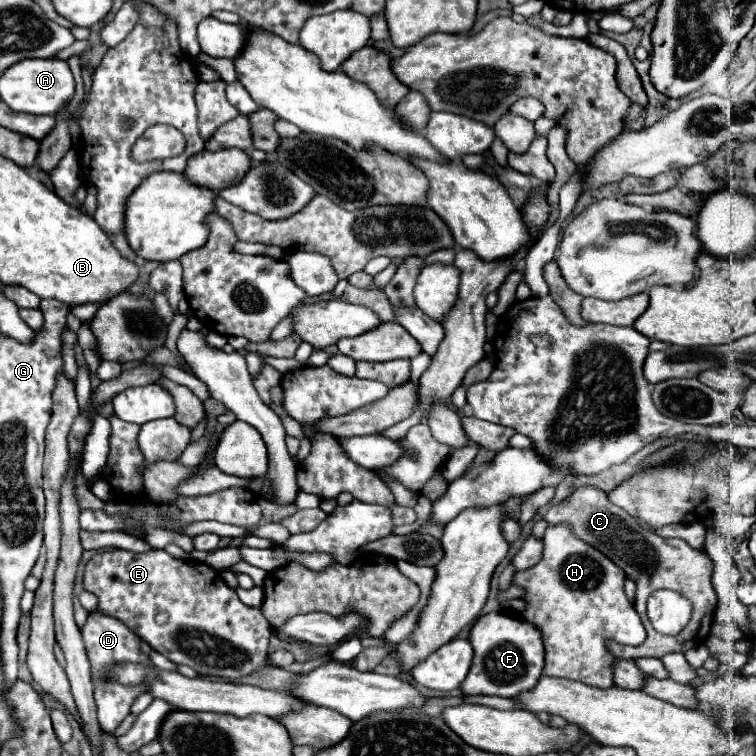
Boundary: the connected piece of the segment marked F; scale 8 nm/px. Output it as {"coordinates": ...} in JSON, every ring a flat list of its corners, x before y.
{"coordinates":[[490,612,480,616,470,630,470,642,474,646,474,660,464,684,460,686,464,690,464,696,490,694,514,698,520,692,530,690,542,676,544,668,542,634,532,622,520,616,512,616,506,612]]}

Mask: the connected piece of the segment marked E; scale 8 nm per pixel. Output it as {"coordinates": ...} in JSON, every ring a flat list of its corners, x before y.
{"coordinates":[[114,548,112,552,98,552,86,562,82,586,98,598,96,612,118,618,134,630,136,636,148,642,152,650,164,654,174,664,188,664,198,674,216,674,226,678,240,678,266,666,272,626,262,616,260,608,248,608,242,604,238,594,224,584,222,576,204,562,194,562,190,558,180,560,164,550,136,554]]}

